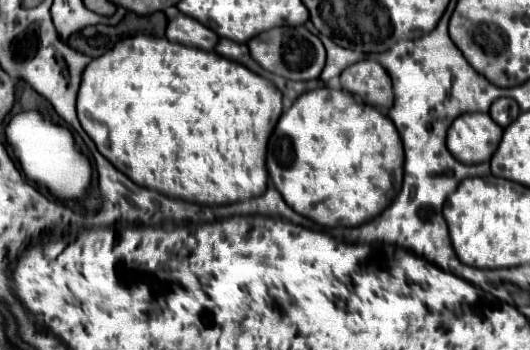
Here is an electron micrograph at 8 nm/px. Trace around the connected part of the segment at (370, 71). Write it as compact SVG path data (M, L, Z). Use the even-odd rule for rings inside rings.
M363 59L341 73L341 85L345 91L359 95L365 103L381 109L393 105L393 89L387 71L369 59Z

